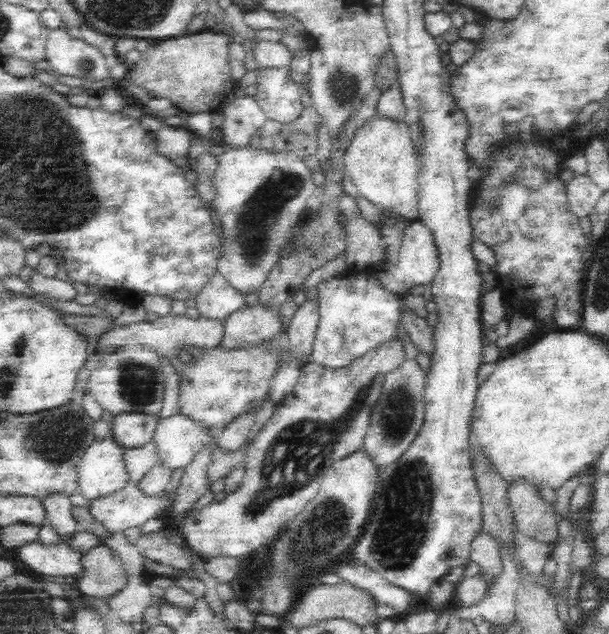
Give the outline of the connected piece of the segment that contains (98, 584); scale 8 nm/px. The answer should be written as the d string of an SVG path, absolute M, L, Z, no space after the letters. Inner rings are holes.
M101 541L87 551L84 567L86 569L76 578L71 589L79 596L103 599L127 588L126 570L121 566L118 553L107 542Z

